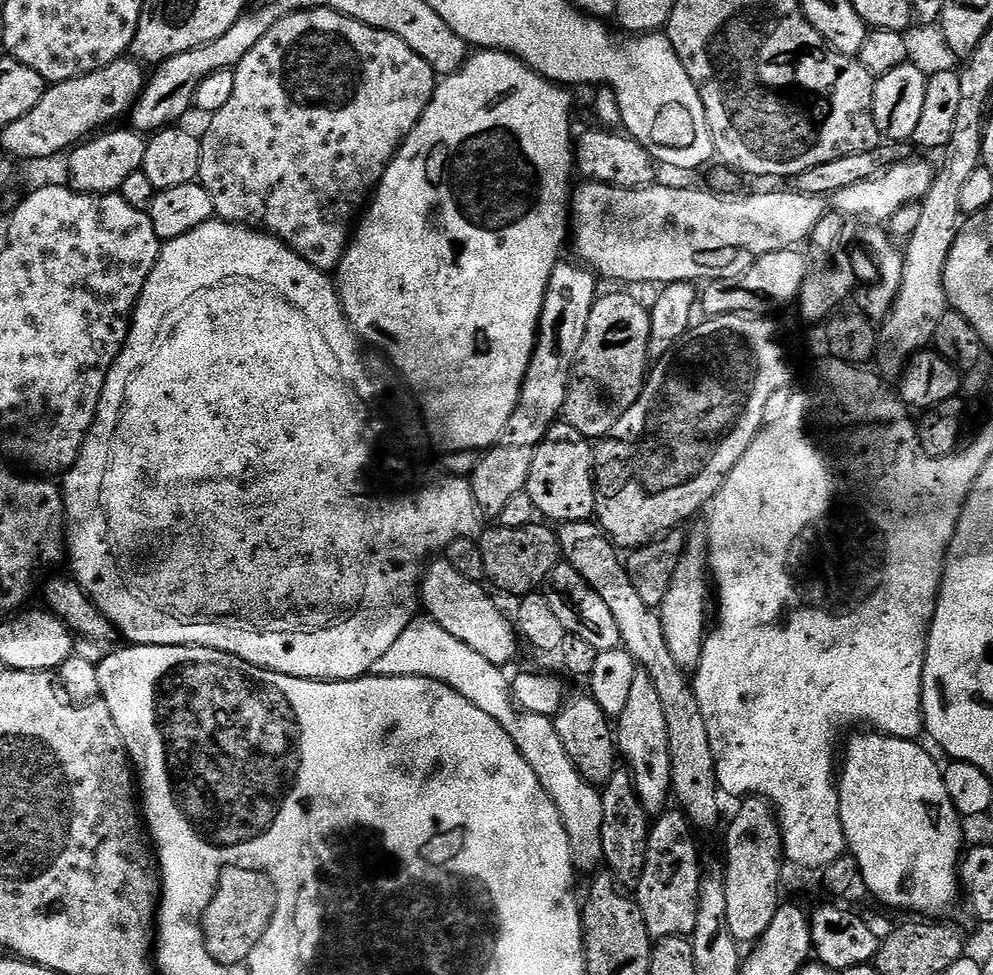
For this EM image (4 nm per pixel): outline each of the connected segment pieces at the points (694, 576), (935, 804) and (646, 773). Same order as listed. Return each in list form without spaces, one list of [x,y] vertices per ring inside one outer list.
[[[703,531],[696,532],[692,536],[692,541],[685,546],[684,552],[679,553],[676,562],[676,576],[672,580],[670,590],[666,590],[666,598],[662,598],[658,609],[662,630],[666,634],[666,646],[670,646],[670,654],[674,657],[674,662],[685,670],[695,670],[700,665],[704,641],[706,639],[706,627],[704,623],[708,620],[708,588],[710,592],[710,557],[708,555],[708,538]]]
[[[864,730],[868,732],[864,732],[861,736],[856,736],[852,741],[848,744],[848,749],[843,749],[842,756],[842,767],[838,772],[838,787],[840,790],[840,821],[842,822],[842,830],[844,831],[844,842],[847,848],[847,851],[856,859],[858,862],[858,866],[860,867],[860,876],[864,879],[864,885],[868,887],[869,893],[874,897],[877,896],[878,899],[881,900],[882,903],[885,904],[888,908],[901,908],[904,912],[944,912],[948,907],[951,906],[952,903],[956,900],[956,888],[958,892],[958,865],[962,860],[962,848],[960,852],[960,823],[962,823],[962,817],[959,812],[957,812],[956,807],[954,806],[954,802],[950,798],[950,794],[946,790],[946,782],[944,781],[944,773],[942,771],[941,765],[936,765],[936,760],[931,756],[930,753],[927,752],[926,749],[920,745],[920,742],[916,740],[903,740],[902,738],[898,738],[897,736],[886,736],[875,730]]]
[[[642,670],[637,671],[630,689],[630,699],[626,702],[626,710],[622,710],[618,718],[618,727],[614,735],[619,755],[623,763],[624,760],[628,763],[625,765],[627,771],[632,774],[632,781],[642,806],[647,810],[649,817],[659,817],[670,804],[674,765],[670,762],[670,746],[666,734],[666,714],[662,710],[662,698],[658,698],[654,682]]]

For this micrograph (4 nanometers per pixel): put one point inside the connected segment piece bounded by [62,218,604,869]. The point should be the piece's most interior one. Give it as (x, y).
(251, 462)

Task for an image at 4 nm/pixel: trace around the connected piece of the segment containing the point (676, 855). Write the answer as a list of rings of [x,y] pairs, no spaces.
[[[665,811],[651,825],[646,866],[642,870],[640,885],[634,890],[635,902],[642,910],[646,930],[652,935],[653,941],[671,936],[691,937],[698,922],[702,856],[696,853],[696,844],[692,841],[694,829],[688,823],[688,817],[683,811],[672,811]]]

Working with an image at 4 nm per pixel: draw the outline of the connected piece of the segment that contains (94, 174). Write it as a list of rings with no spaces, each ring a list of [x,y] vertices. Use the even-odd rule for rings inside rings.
[[[104,130],[99,134],[93,135],[91,138],[79,143],[75,148],[67,153],[68,159],[68,180],[74,192],[84,192],[88,196],[111,196],[119,193],[122,182],[126,182],[126,178],[130,178],[130,174],[141,171],[146,158],[146,140],[141,133],[135,130],[127,130],[128,132],[112,132],[116,130]]]

